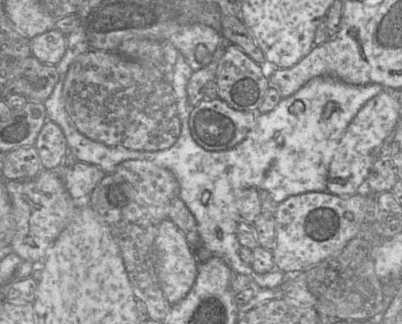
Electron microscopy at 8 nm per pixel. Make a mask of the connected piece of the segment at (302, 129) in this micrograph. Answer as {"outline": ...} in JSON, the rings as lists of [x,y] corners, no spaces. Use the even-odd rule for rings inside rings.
{"outline":[[[178,51],[174,68],[169,75],[169,82],[176,100],[180,119],[180,134],[174,145],[168,149],[141,151],[125,147],[111,147],[89,139],[81,134],[75,126],[68,127],[67,124],[62,124],[61,130],[66,138],[68,150],[74,154],[78,162],[97,166],[106,174],[114,173],[118,164],[131,159],[148,160],[157,166],[168,169],[179,184],[178,197],[186,204],[197,222],[201,240],[201,246],[196,251],[198,261],[201,263],[212,256],[217,256],[224,260],[228,266],[234,266],[238,265],[238,261],[241,261],[239,256],[241,245],[237,238],[237,226],[241,221],[237,208],[239,193],[251,187],[263,189],[269,192],[273,200],[279,204],[290,196],[306,192],[327,191],[329,166],[343,134],[360,109],[370,99],[384,91],[386,87],[380,84],[350,85],[331,76],[315,77],[292,96],[281,99],[275,109],[269,113],[257,114],[256,126],[237,146],[227,150],[207,151],[195,142],[189,129],[189,116],[194,106],[188,101],[187,84],[192,73],[193,70]]]}

